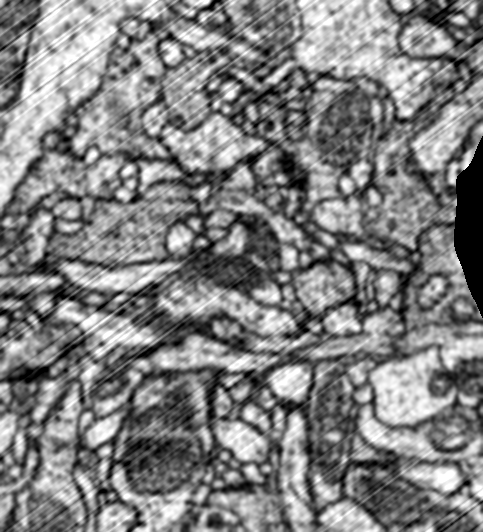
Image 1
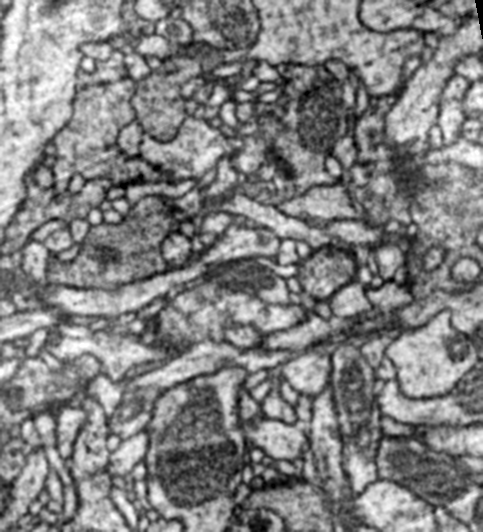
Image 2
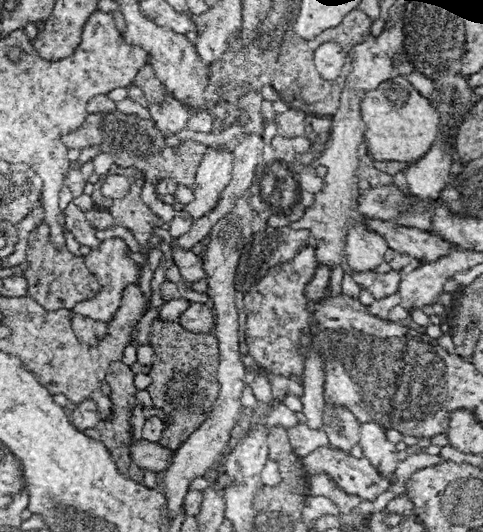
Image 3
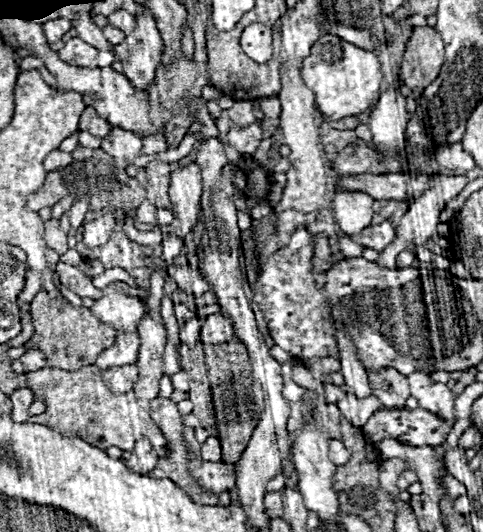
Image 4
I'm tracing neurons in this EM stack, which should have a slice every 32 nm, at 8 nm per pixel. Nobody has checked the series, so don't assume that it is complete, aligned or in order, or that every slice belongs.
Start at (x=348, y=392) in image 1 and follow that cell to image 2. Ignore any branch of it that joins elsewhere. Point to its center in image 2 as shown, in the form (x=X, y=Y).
(x=357, y=410)

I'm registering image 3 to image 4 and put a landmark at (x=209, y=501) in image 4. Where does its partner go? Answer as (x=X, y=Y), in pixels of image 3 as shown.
(x=133, y=477)

